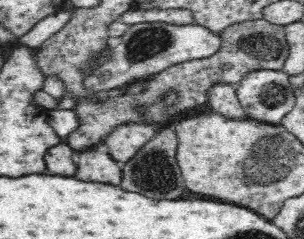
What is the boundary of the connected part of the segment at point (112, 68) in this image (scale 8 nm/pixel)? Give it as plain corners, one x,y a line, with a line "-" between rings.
139,22
130,25
122,37
111,39
114,43
112,58
104,65
98,65
83,80
87,94
94,94
106,89
121,87
133,79
148,78
175,65
184,62
209,58
222,48
223,39
220,33
209,30
200,24
169,24
169,22

